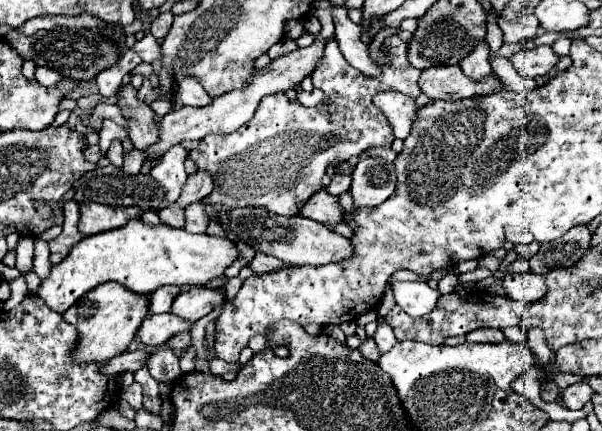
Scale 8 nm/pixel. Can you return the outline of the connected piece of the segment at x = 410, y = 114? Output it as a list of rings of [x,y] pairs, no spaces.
[[[380,92],[374,98],[374,104],[382,110],[382,114],[388,118],[392,124],[394,138],[406,140],[416,116],[416,106],[414,100],[400,94],[400,92]]]

